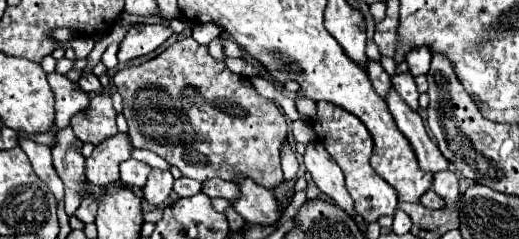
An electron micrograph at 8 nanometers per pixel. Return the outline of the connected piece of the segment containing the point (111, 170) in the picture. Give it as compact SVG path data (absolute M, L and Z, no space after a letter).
M117 134L99 146L85 160L85 178L93 186L107 186L119 178L119 164L131 158L131 140L127 134Z

